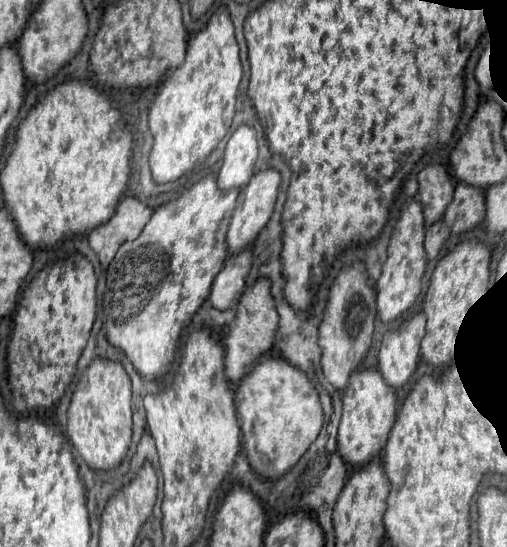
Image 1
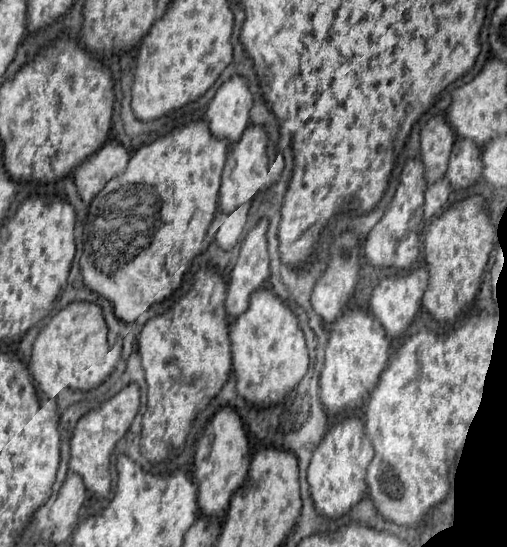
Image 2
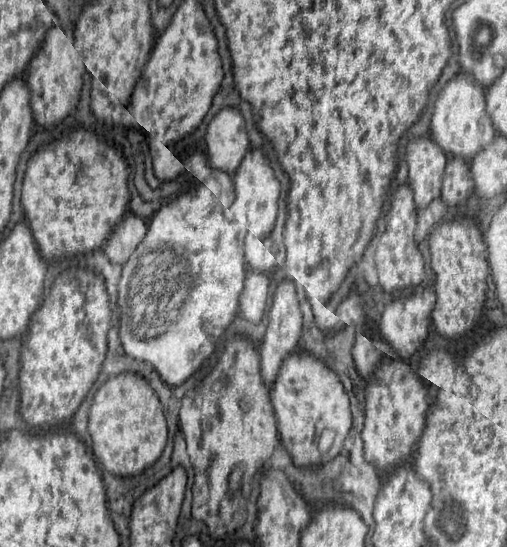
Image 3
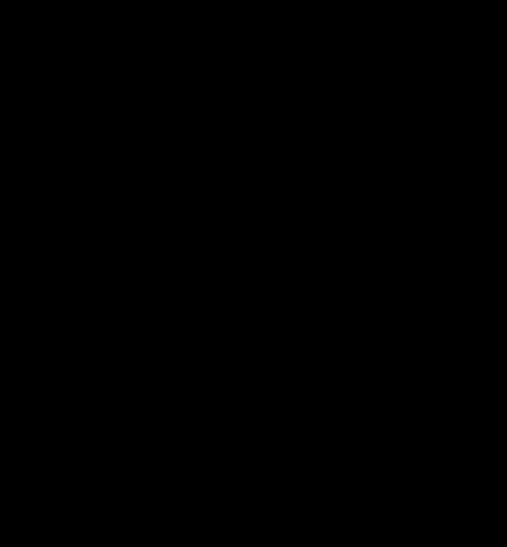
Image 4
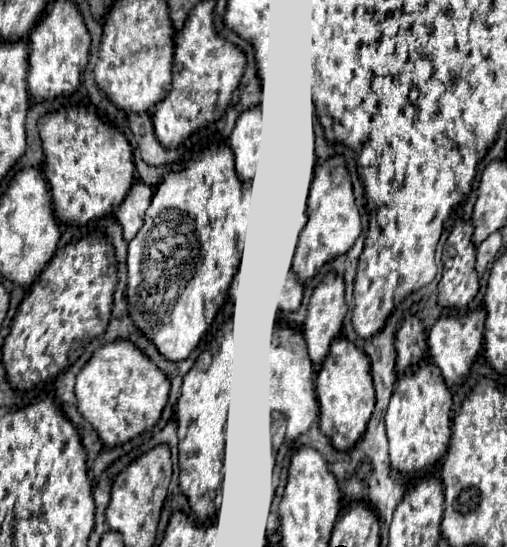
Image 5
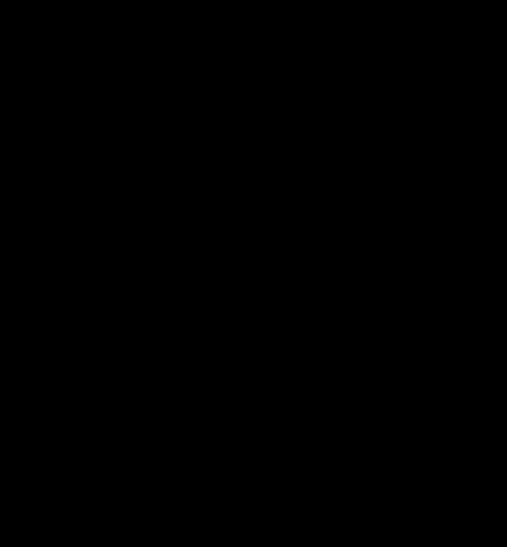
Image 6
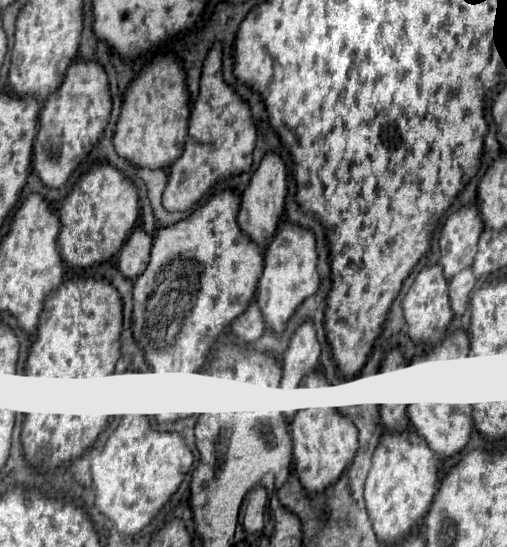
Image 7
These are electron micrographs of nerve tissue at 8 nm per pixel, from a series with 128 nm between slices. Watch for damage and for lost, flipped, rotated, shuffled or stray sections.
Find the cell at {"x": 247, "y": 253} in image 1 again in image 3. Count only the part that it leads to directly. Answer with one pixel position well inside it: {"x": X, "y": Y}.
{"x": 253, "y": 301}

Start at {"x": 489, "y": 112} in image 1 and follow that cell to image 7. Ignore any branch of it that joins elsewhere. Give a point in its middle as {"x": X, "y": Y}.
{"x": 506, "y": 193}

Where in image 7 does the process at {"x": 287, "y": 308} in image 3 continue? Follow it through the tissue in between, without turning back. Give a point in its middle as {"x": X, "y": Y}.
{"x": 301, "y": 358}

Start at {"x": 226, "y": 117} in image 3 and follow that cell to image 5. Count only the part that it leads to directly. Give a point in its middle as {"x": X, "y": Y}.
{"x": 248, "y": 140}

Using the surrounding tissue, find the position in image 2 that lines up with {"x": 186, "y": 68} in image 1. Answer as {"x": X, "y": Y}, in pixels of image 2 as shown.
{"x": 171, "y": 13}

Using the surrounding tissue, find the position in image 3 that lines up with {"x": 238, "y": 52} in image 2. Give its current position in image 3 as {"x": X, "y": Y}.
{"x": 226, "y": 75}

